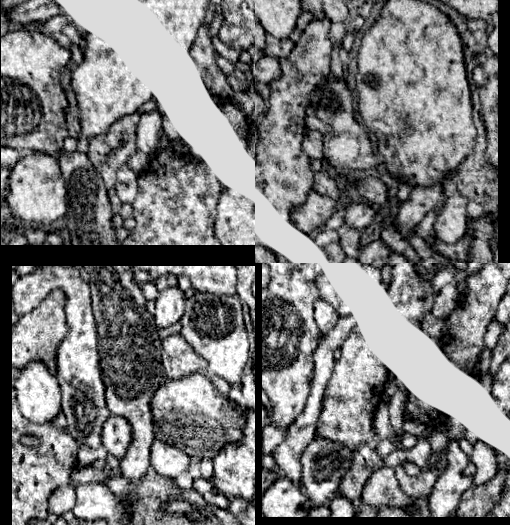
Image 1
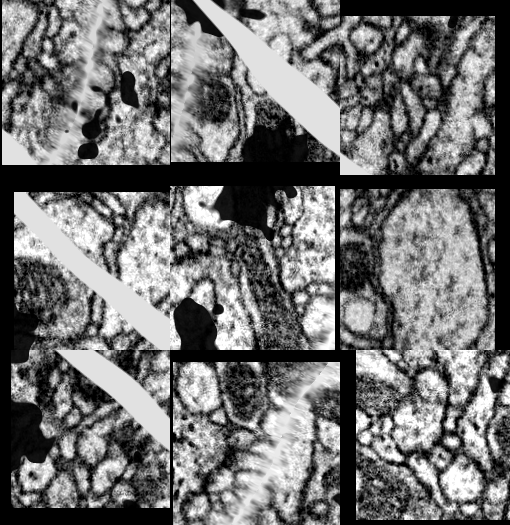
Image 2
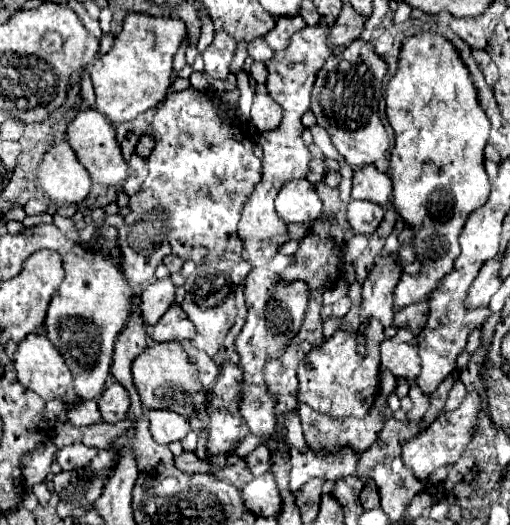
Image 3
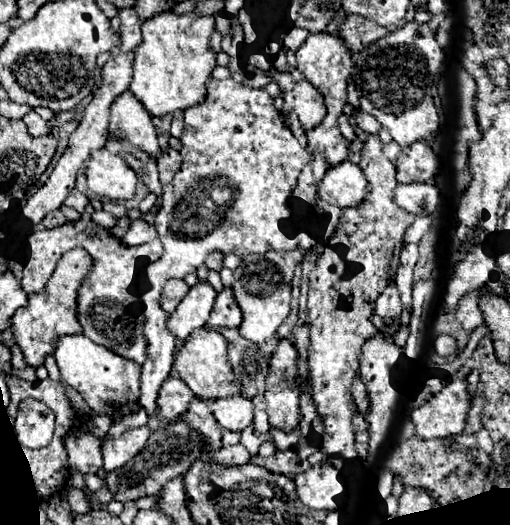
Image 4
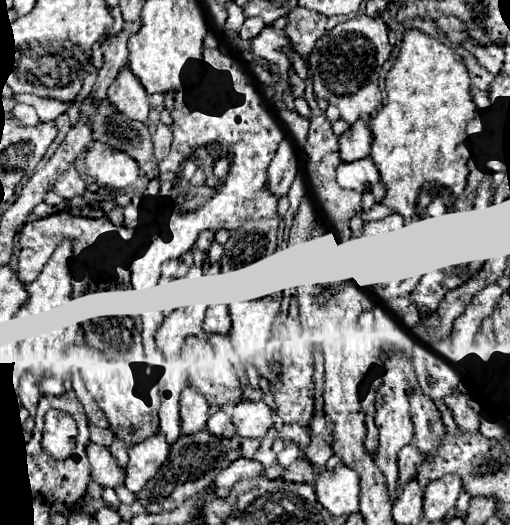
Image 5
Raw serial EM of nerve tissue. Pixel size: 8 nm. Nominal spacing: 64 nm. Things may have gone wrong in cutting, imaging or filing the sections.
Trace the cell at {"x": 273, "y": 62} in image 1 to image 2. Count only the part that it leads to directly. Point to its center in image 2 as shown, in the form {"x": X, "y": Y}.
{"x": 116, "y": 42}

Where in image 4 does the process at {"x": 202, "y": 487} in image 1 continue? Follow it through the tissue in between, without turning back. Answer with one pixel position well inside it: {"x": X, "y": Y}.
{"x": 237, "y": 455}

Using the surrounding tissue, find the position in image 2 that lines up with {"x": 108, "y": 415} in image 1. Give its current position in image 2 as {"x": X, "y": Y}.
{"x": 268, "y": 407}

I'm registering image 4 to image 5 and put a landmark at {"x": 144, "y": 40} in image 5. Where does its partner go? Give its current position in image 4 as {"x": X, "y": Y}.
{"x": 146, "y": 62}

